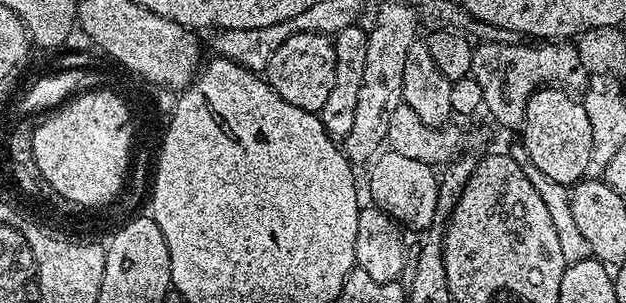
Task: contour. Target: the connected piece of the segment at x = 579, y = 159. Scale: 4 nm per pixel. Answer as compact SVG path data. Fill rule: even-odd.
M540 87L534 91L523 115L521 134L523 148L529 153L533 165L537 165L549 181L574 185L592 170L592 126L582 102L574 94L558 87Z

